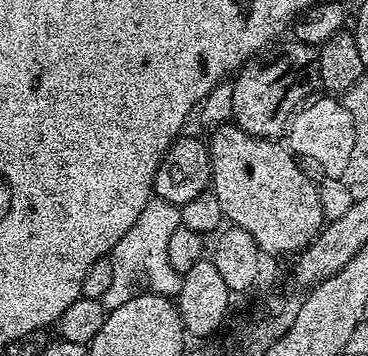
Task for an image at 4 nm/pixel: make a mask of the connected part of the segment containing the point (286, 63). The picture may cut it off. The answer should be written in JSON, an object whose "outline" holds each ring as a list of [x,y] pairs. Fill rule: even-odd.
{"outline":[[[277,41],[267,50],[261,50],[256,57],[245,62],[231,79],[234,92],[232,122],[255,138],[279,139],[287,131],[292,115],[313,93],[308,81],[317,77],[317,51],[306,42],[284,41]]]}

